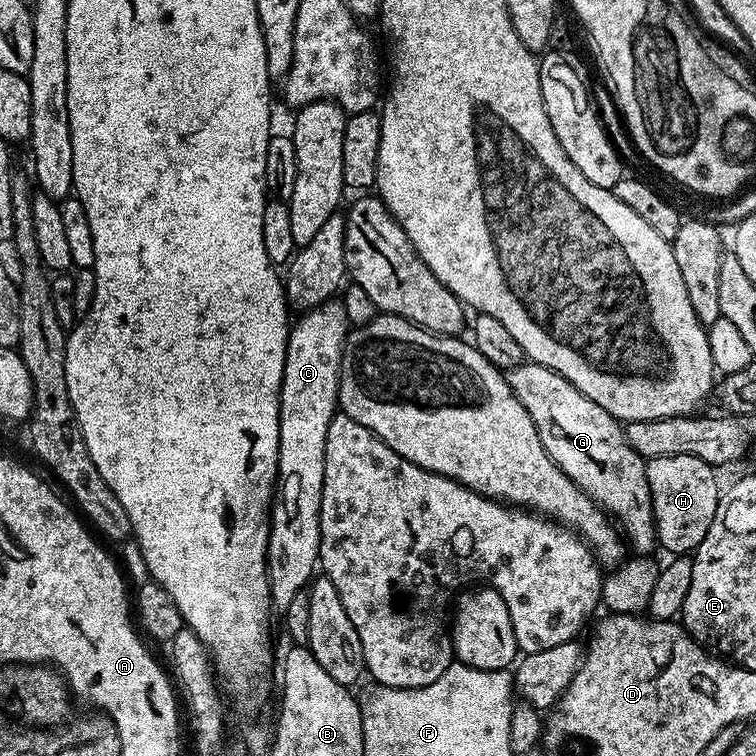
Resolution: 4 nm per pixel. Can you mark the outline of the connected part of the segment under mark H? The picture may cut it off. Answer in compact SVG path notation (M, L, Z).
M693 456L654 458L647 461L647 465L659 547L672 552L668 554L695 553L702 538L706 538L706 530L710 530L710 522L714 522L720 501L722 484L716 481L716 476L712 473L715 472L713 465Z

